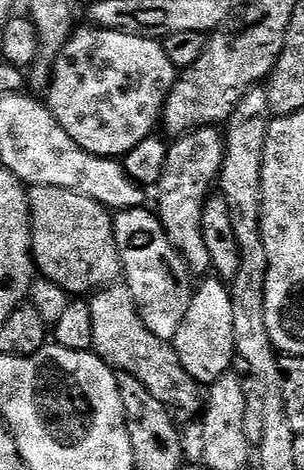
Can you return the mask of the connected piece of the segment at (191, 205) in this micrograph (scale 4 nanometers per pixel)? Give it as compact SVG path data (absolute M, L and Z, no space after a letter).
M217 126L199 127L175 138L166 148L166 160L162 178L156 184L158 207L156 214L162 220L162 228L170 236L177 254L186 258L186 263L194 271L202 271L210 262L205 239L202 237L202 207L219 178L222 158L226 155L226 143Z

